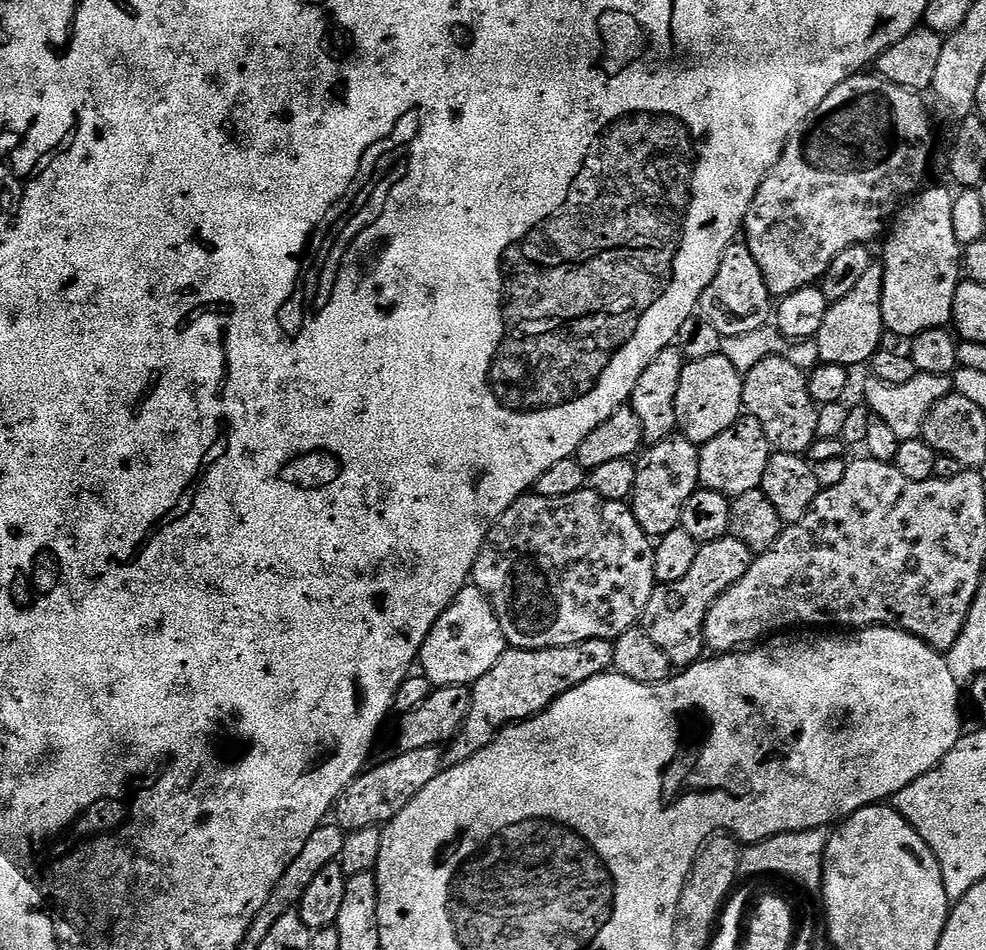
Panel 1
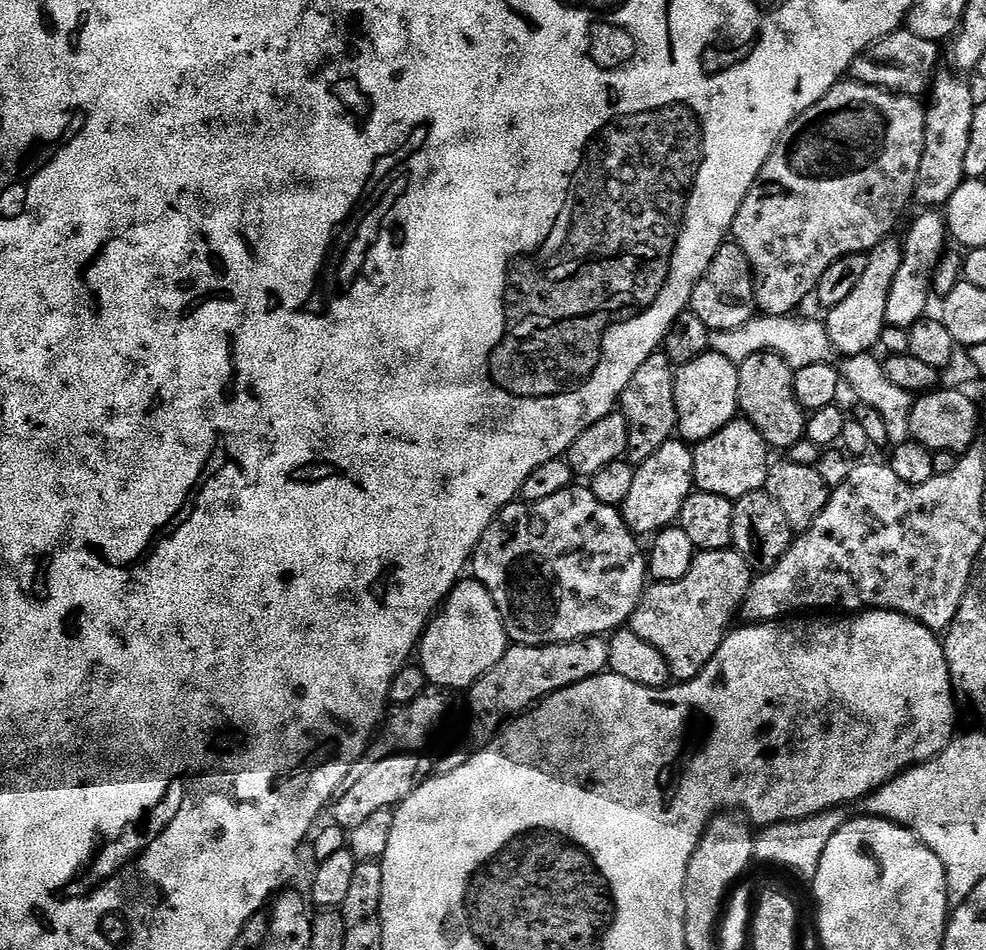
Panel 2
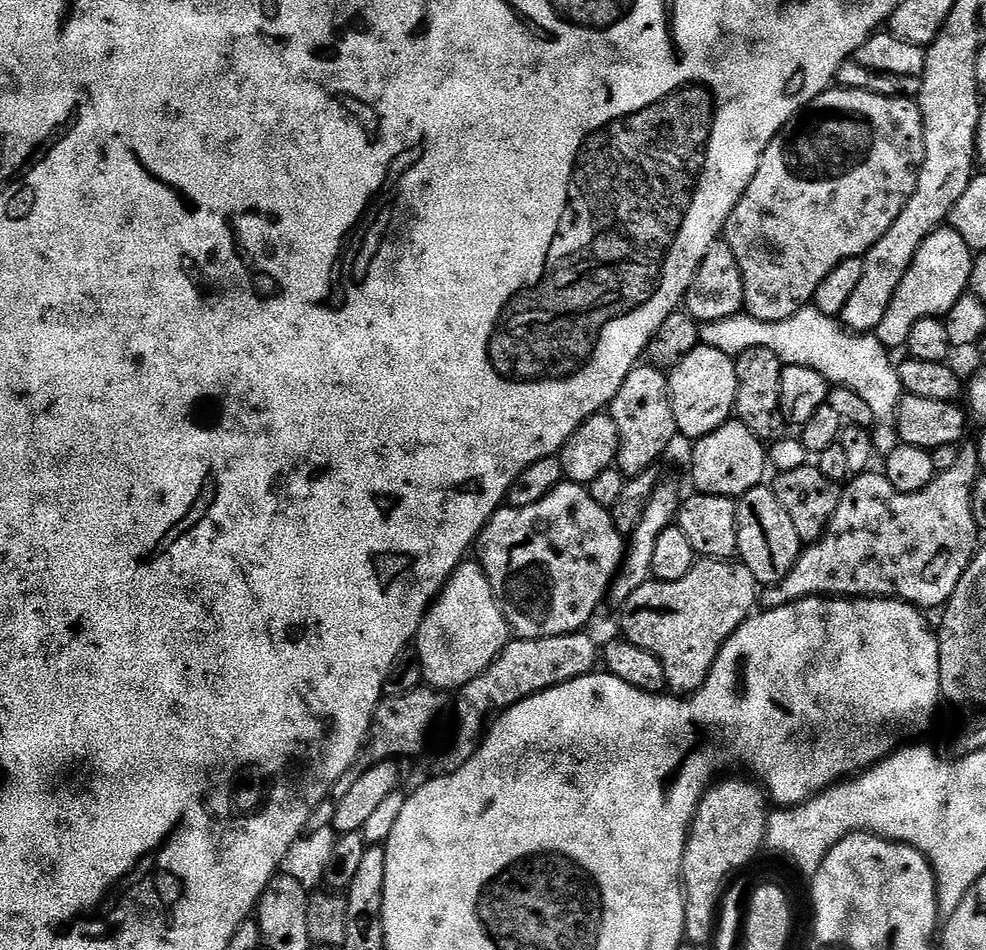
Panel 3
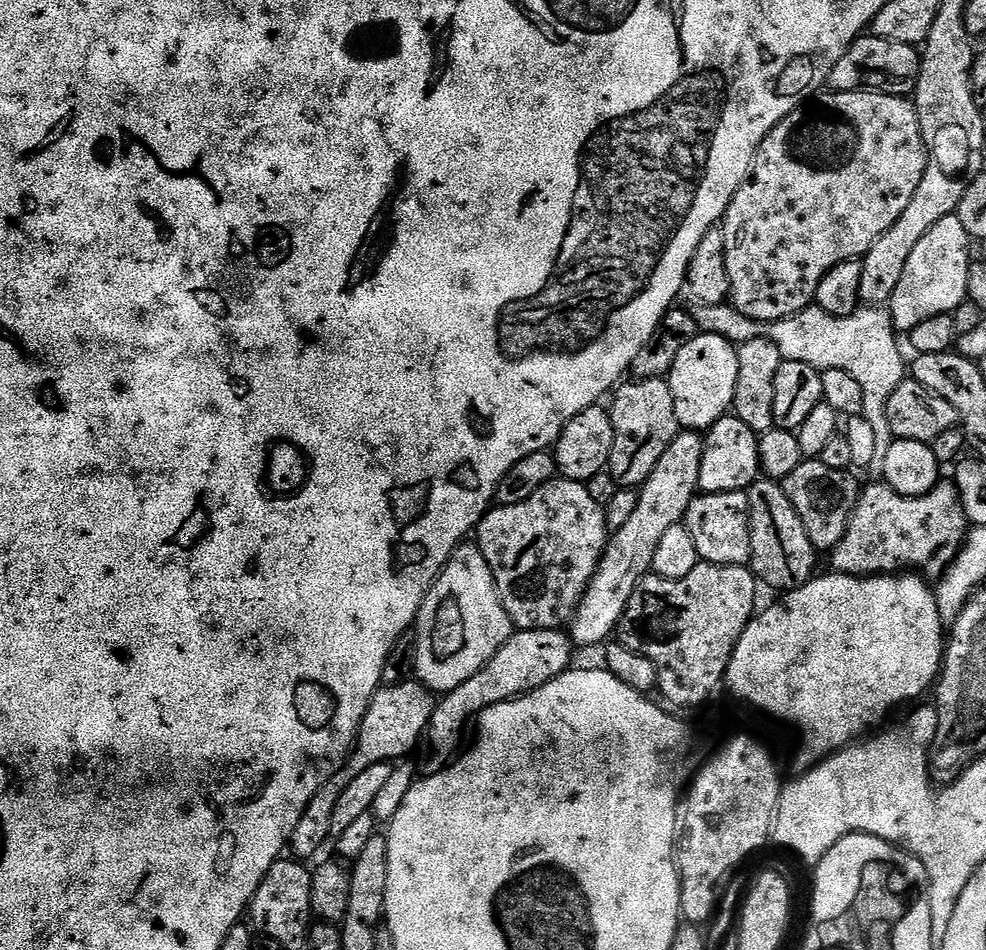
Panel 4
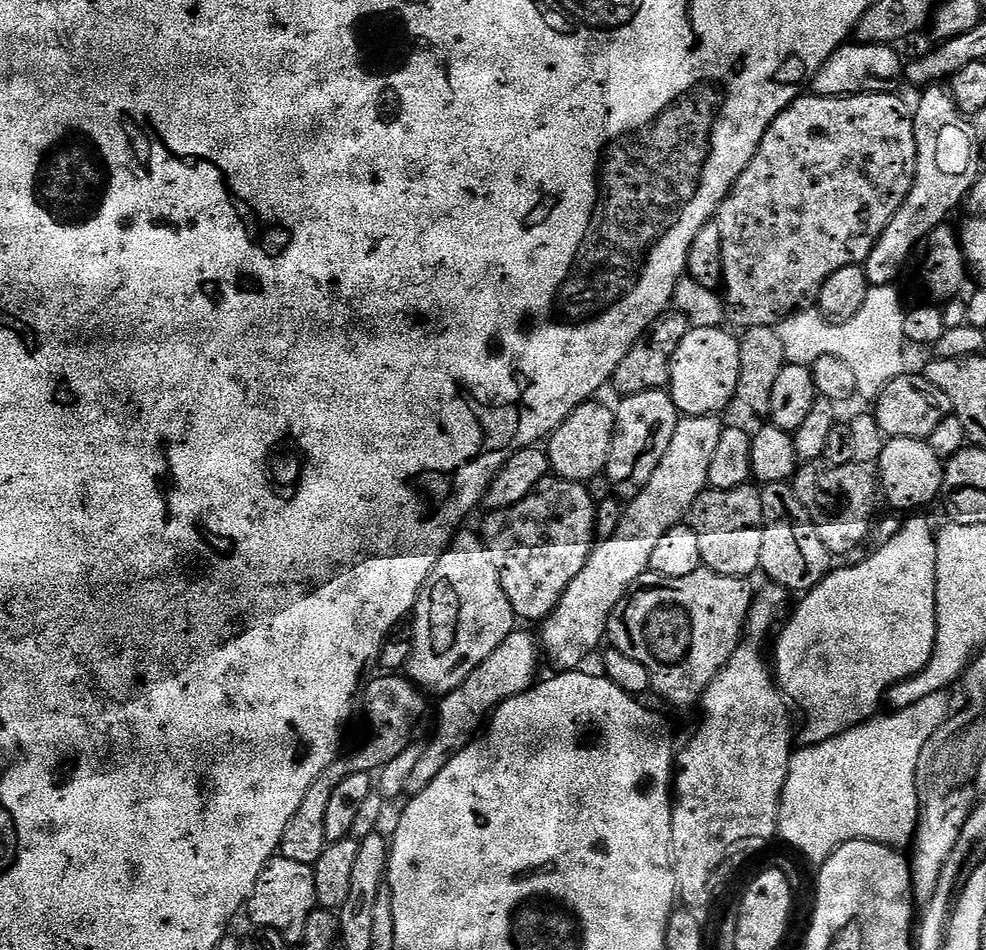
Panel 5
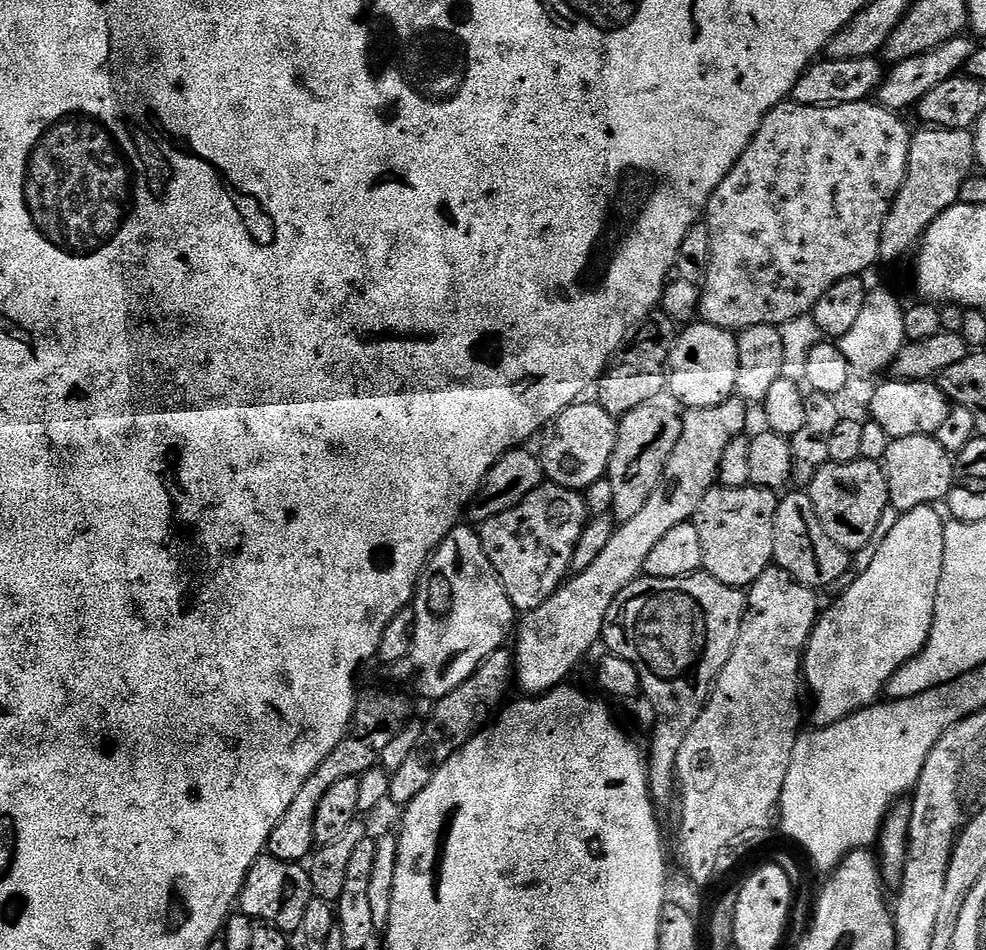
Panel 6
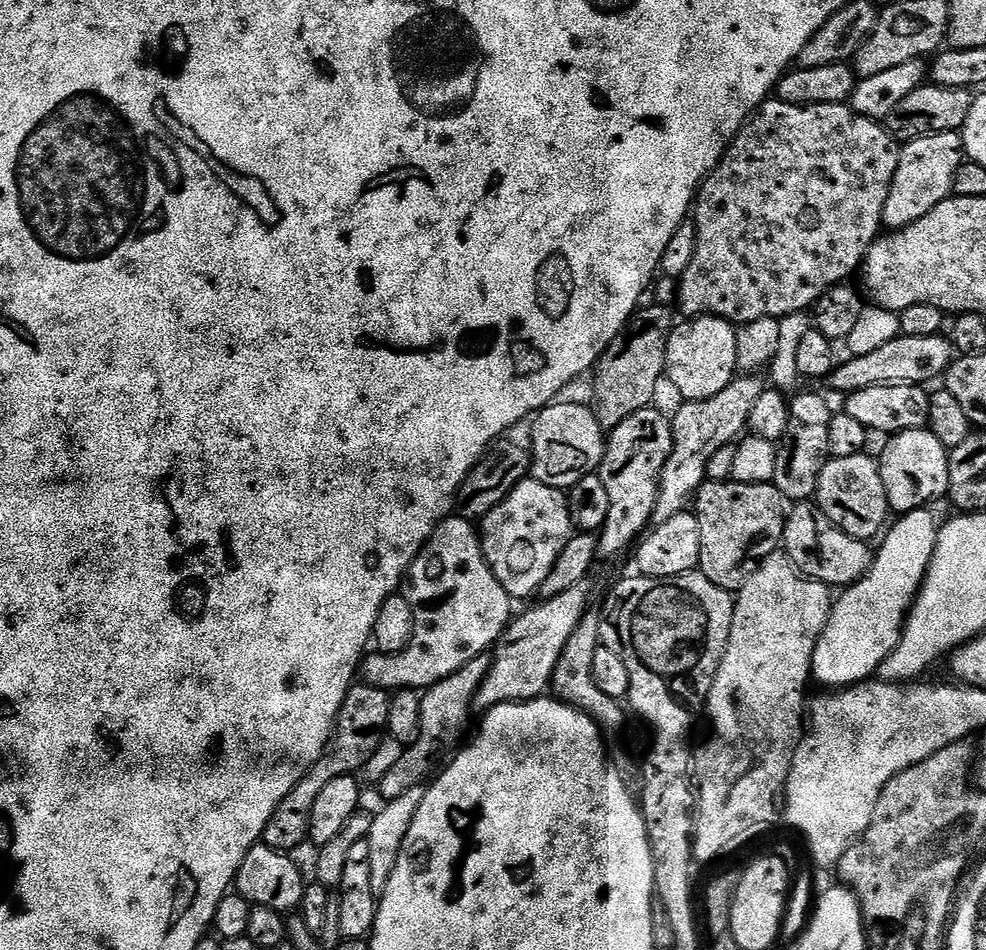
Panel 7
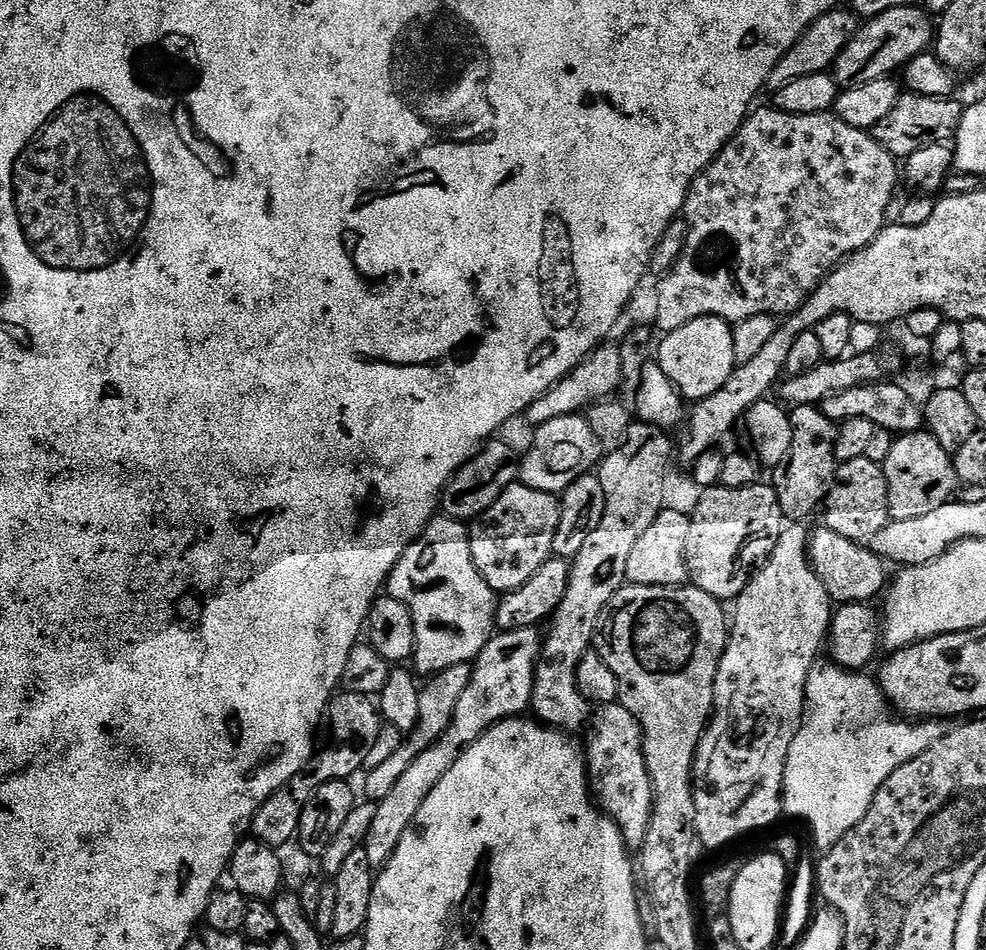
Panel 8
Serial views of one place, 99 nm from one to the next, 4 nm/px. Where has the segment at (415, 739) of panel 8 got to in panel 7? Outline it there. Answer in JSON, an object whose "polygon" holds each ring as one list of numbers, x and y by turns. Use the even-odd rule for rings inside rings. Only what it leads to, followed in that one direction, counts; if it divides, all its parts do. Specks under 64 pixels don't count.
{"polygon":[[488,654,474,658,466,662,462,670,450,674,450,678,444,678,420,696,420,736,401,751,404,753,396,761,393,759,389,763,386,774,380,777,378,787,381,801,397,800,408,790,421,787,441,767,436,756,442,755,443,752,451,753,457,747,455,744,469,735,468,723,472,720,476,695,486,682,492,661,493,657]]}

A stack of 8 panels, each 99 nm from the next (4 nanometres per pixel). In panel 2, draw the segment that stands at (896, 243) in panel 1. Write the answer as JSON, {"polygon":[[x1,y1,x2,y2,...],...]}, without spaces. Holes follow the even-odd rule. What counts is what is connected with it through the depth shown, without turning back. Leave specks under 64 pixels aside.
{"polygon":[[924,210,919,214,921,216,909,226,908,233,902,236,902,266,894,277,894,284,890,286,890,296,886,302,888,324,896,328,909,329,925,315,924,291,929,291,933,271,946,252,944,240,949,239,948,226,939,211]]}

